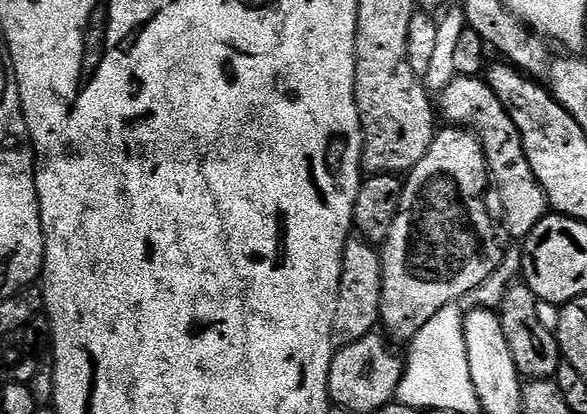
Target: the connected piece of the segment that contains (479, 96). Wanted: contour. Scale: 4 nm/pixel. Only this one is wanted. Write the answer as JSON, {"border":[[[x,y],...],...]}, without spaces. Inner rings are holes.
{"border":[[[455,77],[440,92],[439,99],[442,100],[437,100],[436,107],[441,118],[443,115],[447,124],[473,131],[482,143],[486,154],[486,170],[493,186],[494,183],[498,186],[498,195],[502,198],[503,209],[506,210],[505,234],[510,234],[512,238],[518,239],[517,241],[525,240],[531,229],[548,214],[548,204],[540,181],[532,173],[532,165],[528,165],[522,138],[516,125],[512,125],[512,117],[508,117],[504,105],[482,77]]]}

